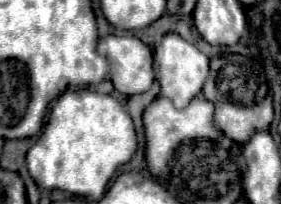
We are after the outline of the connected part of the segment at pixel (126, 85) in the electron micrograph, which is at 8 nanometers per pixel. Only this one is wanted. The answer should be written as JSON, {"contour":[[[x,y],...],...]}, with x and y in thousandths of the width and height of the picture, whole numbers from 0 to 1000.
{"contour":[[[381,176],[395,402],[445,471],[523,451],[552,392],[537,235],[480,176]]]}

